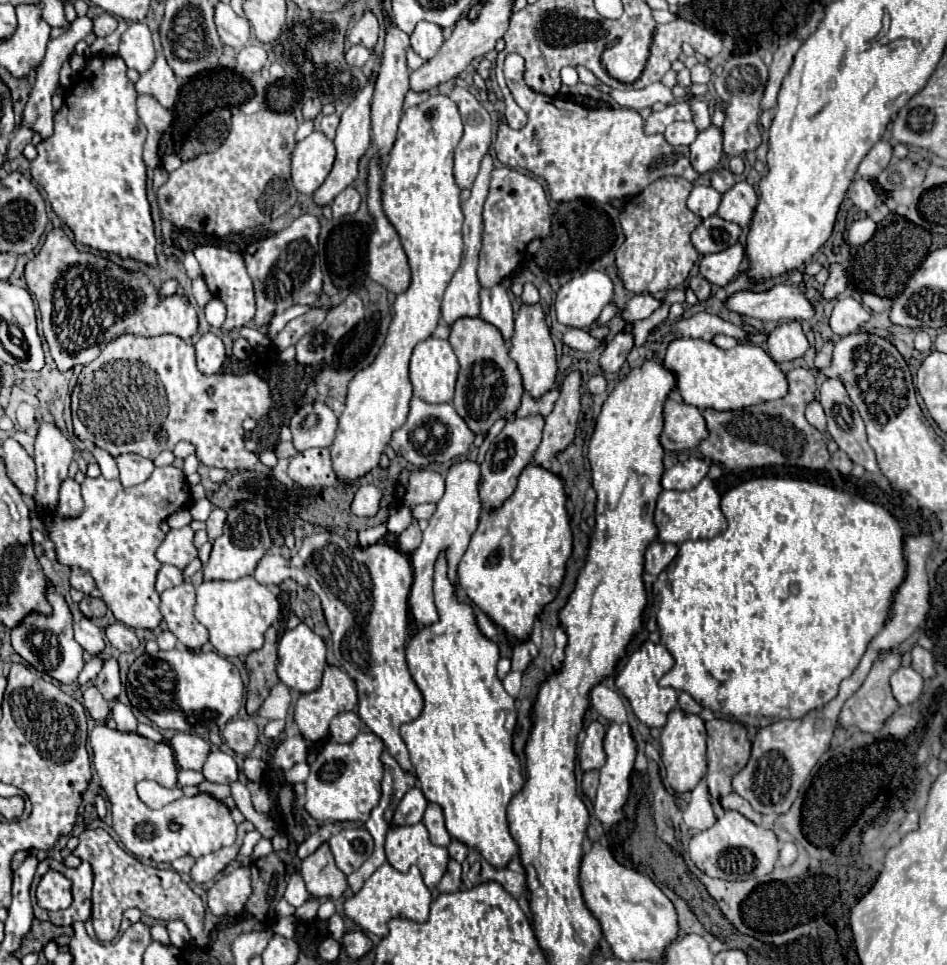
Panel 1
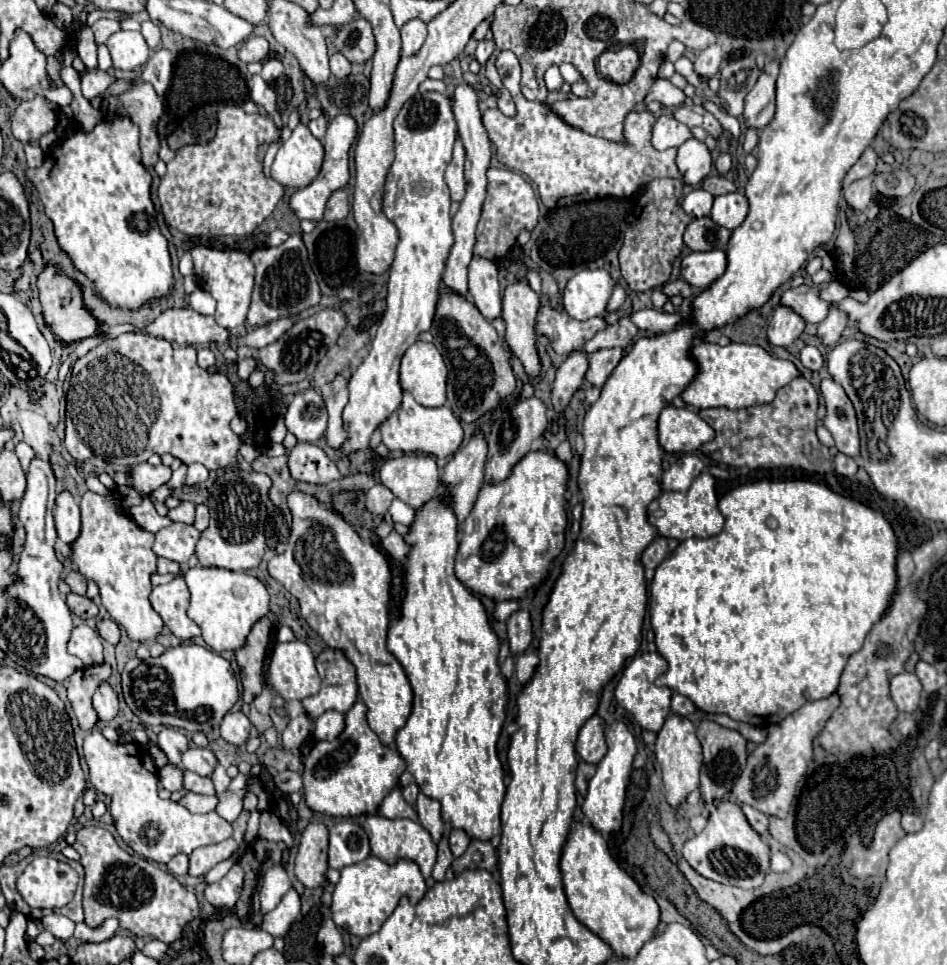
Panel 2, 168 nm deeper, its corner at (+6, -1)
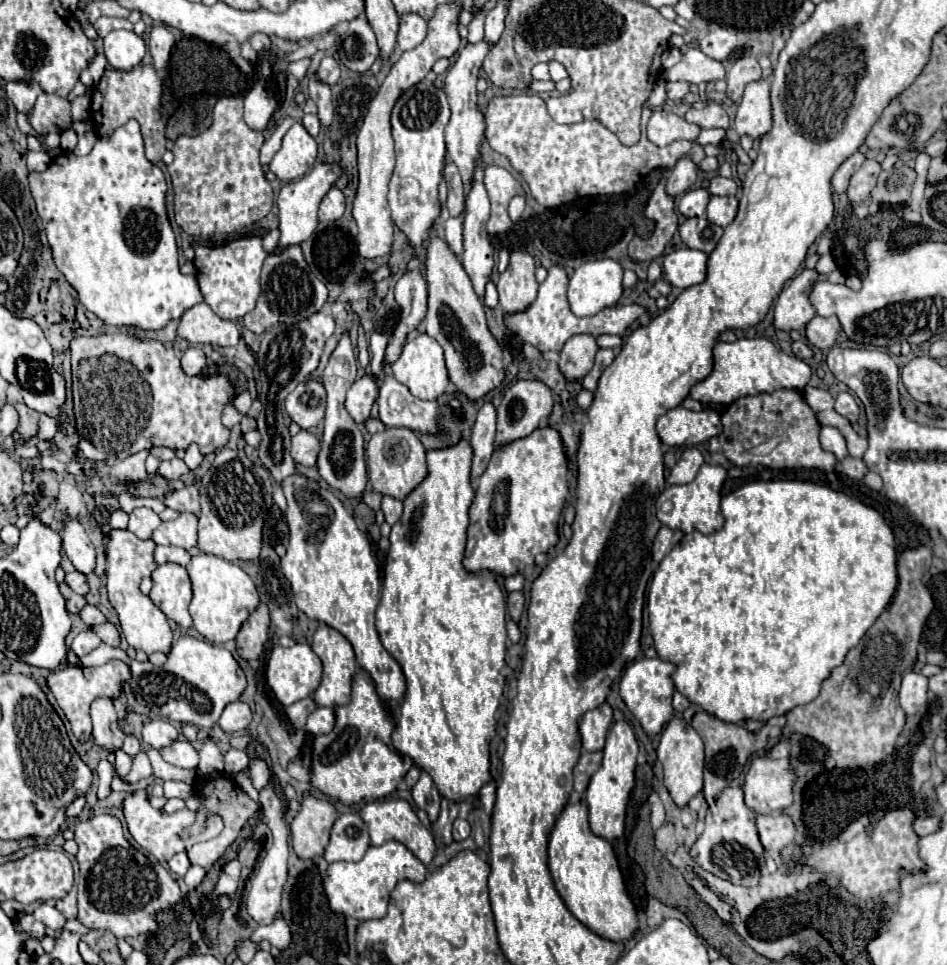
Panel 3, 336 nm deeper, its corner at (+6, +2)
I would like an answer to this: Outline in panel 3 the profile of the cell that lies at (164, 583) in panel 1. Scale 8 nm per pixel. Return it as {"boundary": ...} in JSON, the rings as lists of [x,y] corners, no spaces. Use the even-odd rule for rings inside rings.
{"boundary":[[[162,545],[156,547],[154,557],[156,557],[156,563],[158,563],[158,565],[178,563],[178,565],[186,567],[188,561],[190,561],[190,553],[188,553],[188,551],[184,551],[182,547],[172,547],[172,545],[168,545],[168,547],[162,547]]]}

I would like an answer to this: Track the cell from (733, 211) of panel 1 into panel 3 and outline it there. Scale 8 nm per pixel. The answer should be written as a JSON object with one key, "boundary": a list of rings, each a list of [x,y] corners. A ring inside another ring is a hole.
{"boundary":[[[710,197],[708,203],[708,219],[720,227],[726,227],[734,221],[738,213],[738,199],[736,197]]]}

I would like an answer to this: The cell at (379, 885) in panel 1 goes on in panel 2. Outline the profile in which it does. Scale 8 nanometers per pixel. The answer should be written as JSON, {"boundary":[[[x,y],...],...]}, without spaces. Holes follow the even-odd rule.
{"boundary":[[[370,854],[366,860],[340,870],[340,880],[334,886],[330,904],[332,920],[336,926],[346,928],[350,934],[366,938],[368,934],[380,930],[402,896],[408,896],[410,902],[418,902],[426,894],[426,890],[426,882],[416,862],[402,858],[394,864],[388,864],[386,860]]]}

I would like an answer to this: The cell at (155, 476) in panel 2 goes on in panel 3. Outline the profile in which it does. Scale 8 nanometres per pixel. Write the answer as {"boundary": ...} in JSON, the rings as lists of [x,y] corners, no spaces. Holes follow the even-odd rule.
{"boundary":[[[174,457],[170,461],[160,461],[160,467],[154,471],[154,473],[148,473],[148,479],[154,479],[154,477],[164,477],[164,479],[180,479],[180,475],[188,473],[188,467],[184,465],[182,459]]]}

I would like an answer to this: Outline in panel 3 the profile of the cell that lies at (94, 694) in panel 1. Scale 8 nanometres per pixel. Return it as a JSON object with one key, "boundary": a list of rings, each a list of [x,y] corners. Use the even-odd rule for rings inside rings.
{"boundary":[[[108,661],[102,667],[62,667],[58,671],[52,671],[48,675],[48,687],[54,693],[58,705],[66,713],[74,735],[80,741],[86,741],[92,735],[92,723],[90,723],[90,703],[96,697],[118,697],[120,683],[130,681],[130,669],[122,661]]]}

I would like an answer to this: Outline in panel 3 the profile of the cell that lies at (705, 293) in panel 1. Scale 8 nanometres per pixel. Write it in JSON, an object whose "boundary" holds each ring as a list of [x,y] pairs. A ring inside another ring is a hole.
{"boundary":[[[658,279],[650,289],[648,289],[648,295],[650,297],[660,297],[660,295],[670,295],[670,291],[672,291],[672,285],[668,283],[668,281],[664,281],[664,279]]]}

